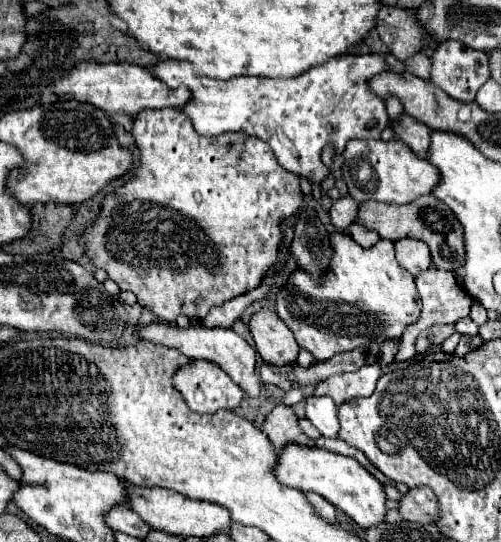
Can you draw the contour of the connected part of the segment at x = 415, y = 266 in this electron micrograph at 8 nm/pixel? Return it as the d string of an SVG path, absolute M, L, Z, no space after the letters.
M403 238L395 242L395 252L397 252L397 262L411 272L413 276L425 272L431 268L431 252L429 246L421 240L413 240L413 238Z

